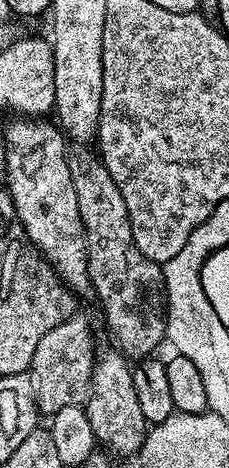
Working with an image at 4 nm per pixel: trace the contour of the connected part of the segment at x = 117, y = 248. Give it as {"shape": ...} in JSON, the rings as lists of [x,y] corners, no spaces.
{"shape":[[[74,149],[66,156],[68,169],[72,173],[72,185],[76,189],[76,205],[80,205],[80,221],[84,221],[86,234],[86,252],[88,253],[88,277],[93,294],[98,294],[102,302],[102,311],[106,314],[106,323],[114,334],[113,342],[131,361],[141,361],[153,356],[154,351],[166,339],[166,316],[164,314],[164,271],[140,249],[136,249],[136,241],[132,237],[132,225],[128,221],[128,205],[124,205],[124,197],[120,197],[120,189],[116,189],[116,181],[108,173],[101,158],[88,149]]]}

